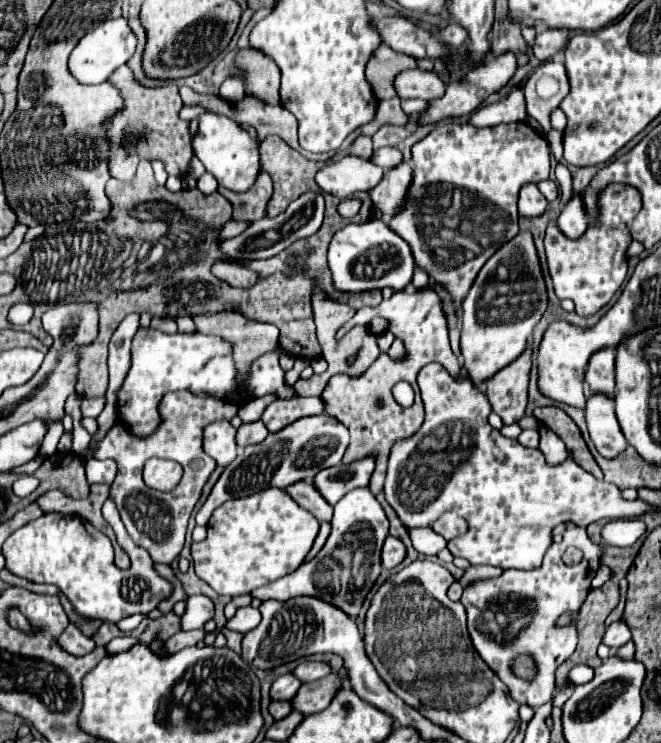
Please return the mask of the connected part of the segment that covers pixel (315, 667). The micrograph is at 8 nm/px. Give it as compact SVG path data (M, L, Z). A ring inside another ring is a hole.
M308 661L308 663L300 663L294 671L292 671L300 681L316 681L326 677L328 673L332 673L332 667L328 663L316 663L316 661Z

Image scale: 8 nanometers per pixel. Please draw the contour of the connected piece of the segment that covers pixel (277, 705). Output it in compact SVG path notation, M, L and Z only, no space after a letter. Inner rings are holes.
M272 701L270 703L270 713L274 719L282 719L286 715L292 713L292 707L290 707L290 701Z

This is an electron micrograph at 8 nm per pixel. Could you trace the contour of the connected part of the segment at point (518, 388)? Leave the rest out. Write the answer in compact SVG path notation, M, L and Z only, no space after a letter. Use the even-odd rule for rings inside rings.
M524 351L514 363L498 371L486 381L486 395L492 411L500 415L504 425L512 425L526 413L528 403L528 373L532 367L530 351Z

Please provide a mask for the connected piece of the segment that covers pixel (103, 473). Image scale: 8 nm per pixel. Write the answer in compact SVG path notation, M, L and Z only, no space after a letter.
M90 459L85 462L86 479L92 483L112 483L116 477L116 463L114 459Z

